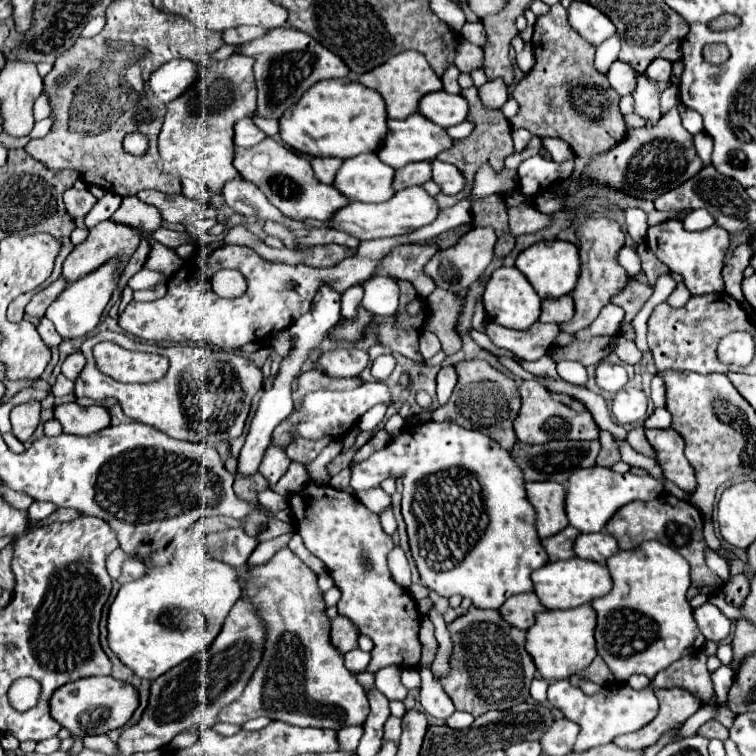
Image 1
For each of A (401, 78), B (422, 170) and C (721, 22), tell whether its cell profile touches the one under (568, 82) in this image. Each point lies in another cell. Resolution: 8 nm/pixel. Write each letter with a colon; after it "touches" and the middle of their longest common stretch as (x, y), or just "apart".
A: apart
B: apart
C: apart

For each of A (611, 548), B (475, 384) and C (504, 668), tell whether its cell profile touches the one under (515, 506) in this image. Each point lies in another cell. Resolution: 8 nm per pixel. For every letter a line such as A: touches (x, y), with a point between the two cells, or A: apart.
A: apart
B: touches (480, 432)
C: touches (482, 607)

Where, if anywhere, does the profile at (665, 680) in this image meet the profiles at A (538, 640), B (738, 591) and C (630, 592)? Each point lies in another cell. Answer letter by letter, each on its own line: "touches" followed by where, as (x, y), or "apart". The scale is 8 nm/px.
A: apart
B: apart
C: touches (675, 661)

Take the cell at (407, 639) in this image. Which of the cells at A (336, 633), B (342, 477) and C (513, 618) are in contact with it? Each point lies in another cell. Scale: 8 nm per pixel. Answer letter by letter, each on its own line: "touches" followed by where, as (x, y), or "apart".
A: touches (350, 622)
B: touches (339, 489)
C: apart

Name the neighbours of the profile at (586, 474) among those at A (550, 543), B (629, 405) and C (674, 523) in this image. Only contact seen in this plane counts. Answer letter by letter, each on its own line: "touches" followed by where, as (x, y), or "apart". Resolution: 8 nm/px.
A: touches (575, 528)
B: apart
C: touches (628, 503)

